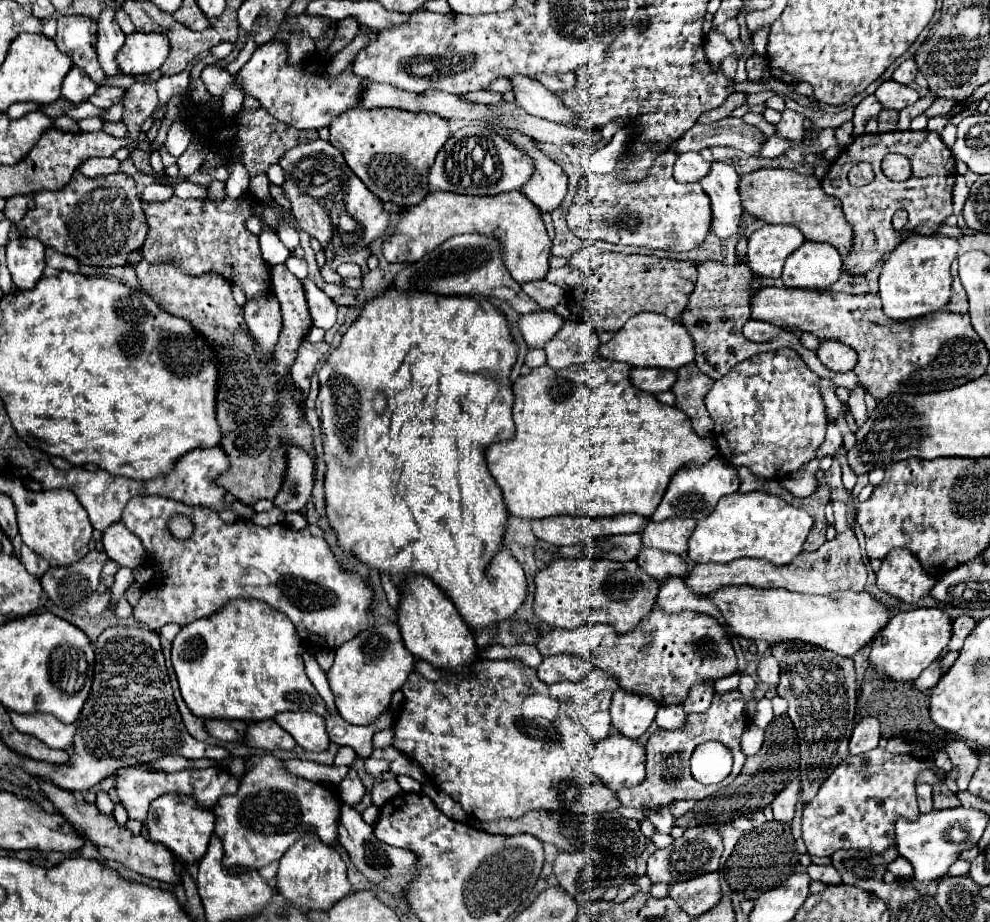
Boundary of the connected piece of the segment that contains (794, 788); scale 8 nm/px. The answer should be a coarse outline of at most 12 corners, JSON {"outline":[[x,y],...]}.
{"outline":[[792,781],[772,801],[774,819],[792,823],[800,781]]}

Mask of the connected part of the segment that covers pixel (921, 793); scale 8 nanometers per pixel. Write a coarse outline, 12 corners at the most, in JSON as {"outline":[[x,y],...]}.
{"outline":[[918,785],[920,813],[932,811],[932,787]]}

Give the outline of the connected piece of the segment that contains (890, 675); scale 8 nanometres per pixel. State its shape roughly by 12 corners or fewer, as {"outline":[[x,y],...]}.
{"outline":[[940,609],[898,613],[874,637],[870,667],[914,681],[952,637]]}

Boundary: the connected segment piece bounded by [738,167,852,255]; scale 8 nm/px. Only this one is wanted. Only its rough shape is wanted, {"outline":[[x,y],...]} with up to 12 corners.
{"outline":[[790,169],[740,177],[742,211],[808,241],[852,243],[838,199]]}

